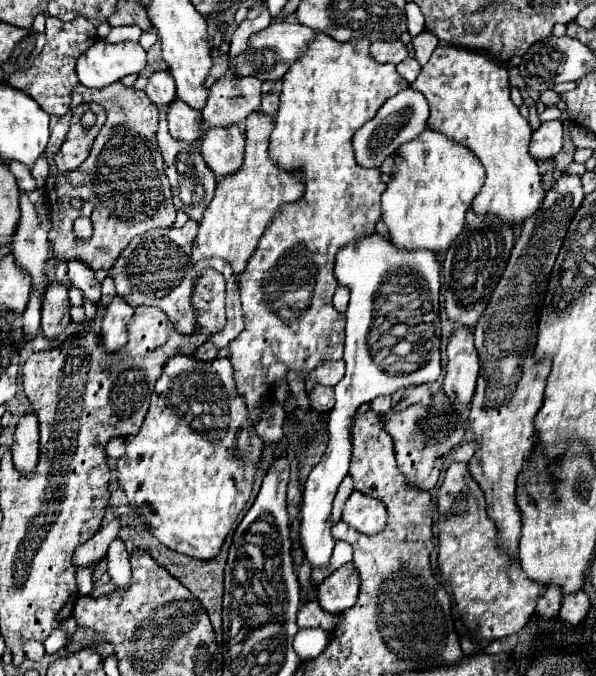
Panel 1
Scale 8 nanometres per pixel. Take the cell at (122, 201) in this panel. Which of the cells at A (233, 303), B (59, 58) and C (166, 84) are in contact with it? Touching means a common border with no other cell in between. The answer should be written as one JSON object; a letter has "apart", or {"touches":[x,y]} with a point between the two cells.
{"A":{"touches":[134,237]},"B":{"touches":[70,95]},"C":{"touches":[151,99]}}

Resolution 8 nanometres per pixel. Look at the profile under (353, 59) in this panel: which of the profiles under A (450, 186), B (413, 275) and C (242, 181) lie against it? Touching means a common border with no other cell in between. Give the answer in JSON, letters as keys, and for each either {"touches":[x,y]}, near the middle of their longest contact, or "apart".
{"A":{"touches":[380,200]},"B":{"touches":[338,251]},"C":{"touches":[283,203]}}

